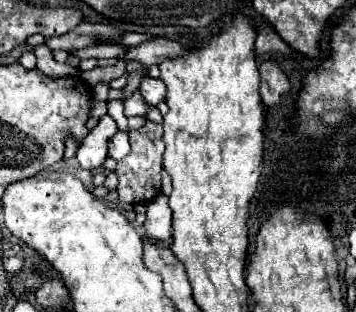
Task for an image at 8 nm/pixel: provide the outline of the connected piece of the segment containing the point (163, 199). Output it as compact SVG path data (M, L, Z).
M160 193L152 201L148 201L146 207L148 207L144 221L146 237L156 239L158 243L168 243L172 237L172 211L168 207L168 197Z

